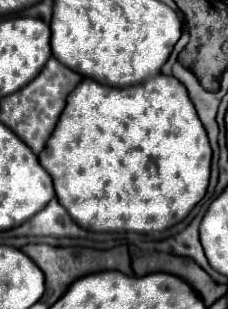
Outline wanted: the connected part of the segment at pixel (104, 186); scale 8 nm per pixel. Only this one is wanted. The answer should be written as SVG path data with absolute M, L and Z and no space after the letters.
M158 74L158 76L154 76L142 84L126 86L126 88L112 88L112 86L98 84L96 80L90 80L90 78L82 78L80 84L70 92L70 98L66 102L66 108L60 114L60 120L54 128L54 134L48 138L50 144L46 142L46 148L38 154L38 160L40 160L42 168L54 180L54 190L56 190L58 202L62 202L62 206L66 208L70 218L74 218L74 222L78 222L78 226L82 226L84 230L92 230L92 232L140 232L140 234L162 232L162 230L168 230L168 228L176 226L178 222L182 222L188 216L186 212L190 212L202 200L196 196L204 196L206 188L208 188L212 148L208 144L206 130L204 130L200 118L196 118L196 116L198 114L196 114L194 104L190 102L190 98L186 94L186 88L174 76Z

